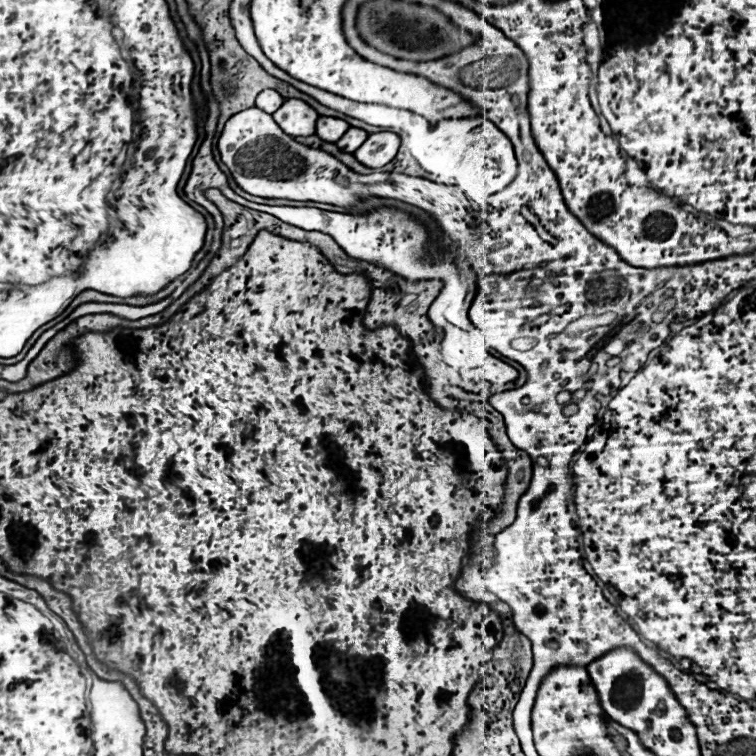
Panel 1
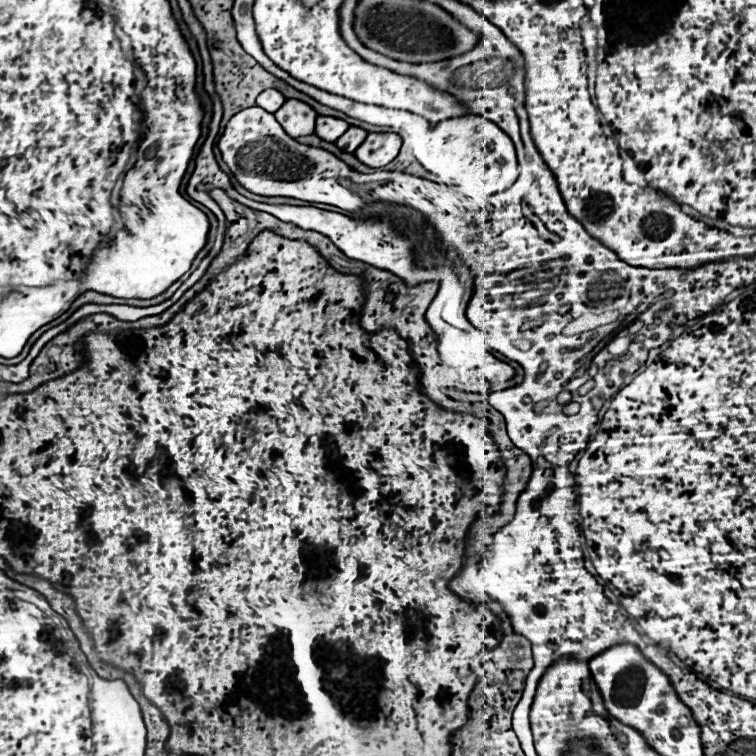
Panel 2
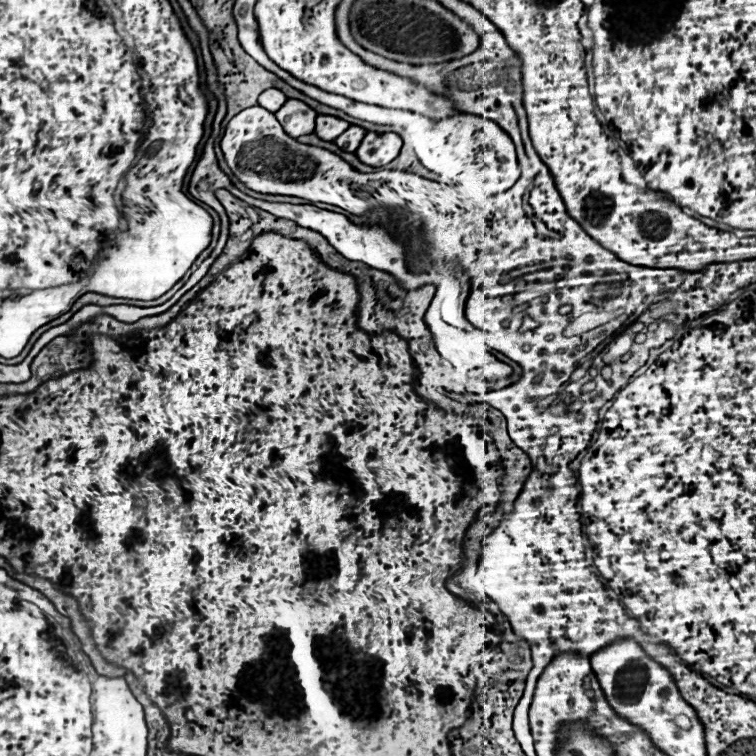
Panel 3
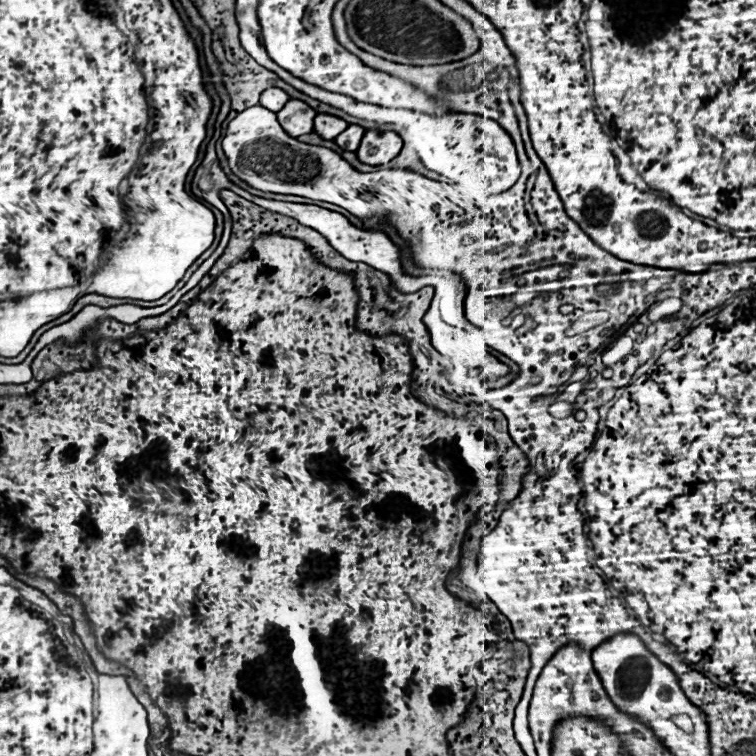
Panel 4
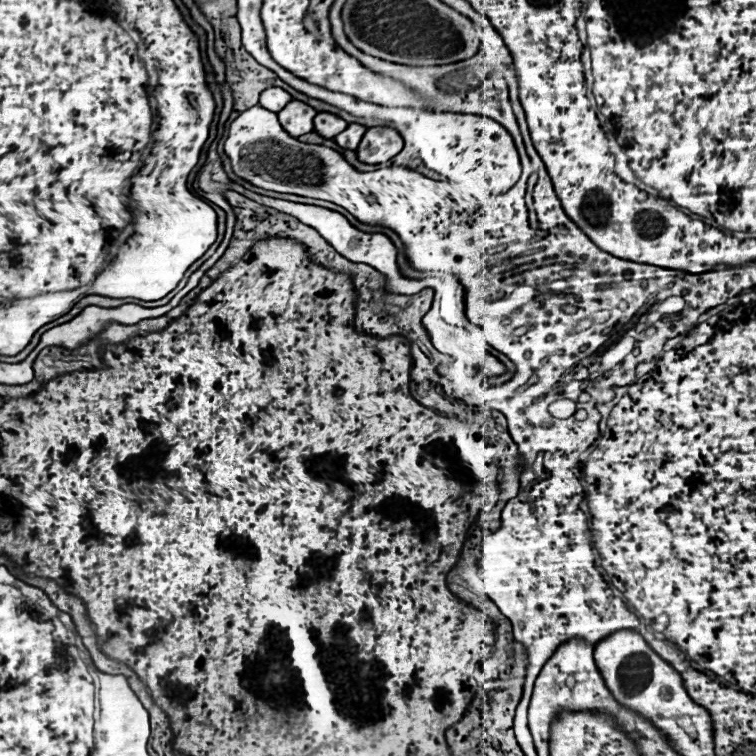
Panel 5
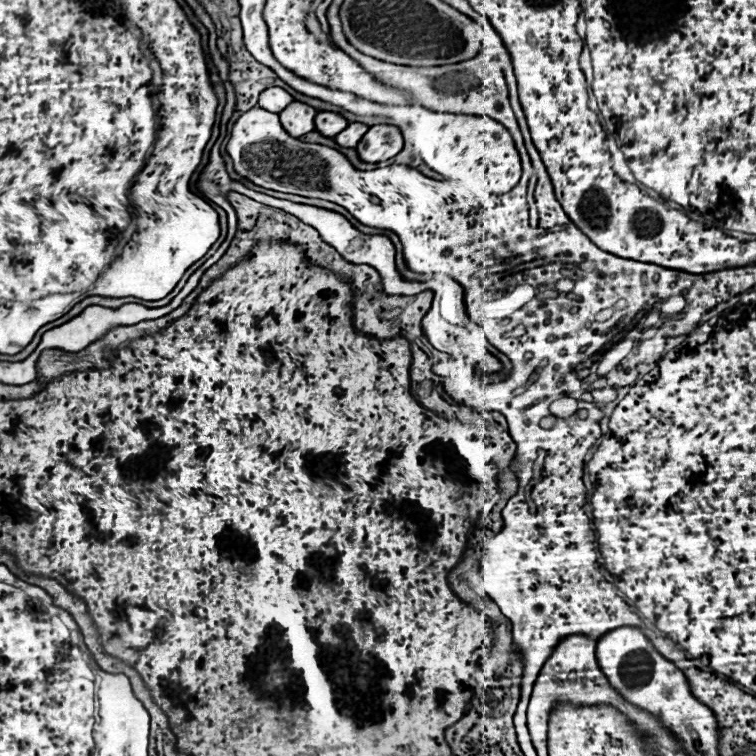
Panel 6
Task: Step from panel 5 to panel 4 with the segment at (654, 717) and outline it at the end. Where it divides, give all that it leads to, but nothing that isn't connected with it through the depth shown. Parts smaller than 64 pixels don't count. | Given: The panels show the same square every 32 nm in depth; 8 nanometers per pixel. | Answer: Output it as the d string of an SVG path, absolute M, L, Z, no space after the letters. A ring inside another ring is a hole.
M628 632L612 636L592 652L592 662L608 696L622 712L636 716L652 730L670 728L670 736L666 736L666 740L670 740L670 752L674 748L710 748L706 714L684 696L678 676L664 662L660 662L638 636ZM678 716L688 716L694 730L684 732L674 720Z

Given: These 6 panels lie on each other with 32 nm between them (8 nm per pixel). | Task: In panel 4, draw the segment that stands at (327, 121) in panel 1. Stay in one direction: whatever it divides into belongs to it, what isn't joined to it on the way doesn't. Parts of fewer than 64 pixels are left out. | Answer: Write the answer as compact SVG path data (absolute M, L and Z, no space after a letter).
M318 114L314 118L314 132L318 136L322 136L324 140L334 140L346 128L348 128L348 122L338 116L332 116L332 114Z

